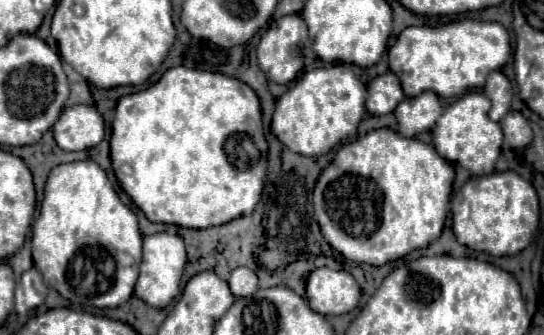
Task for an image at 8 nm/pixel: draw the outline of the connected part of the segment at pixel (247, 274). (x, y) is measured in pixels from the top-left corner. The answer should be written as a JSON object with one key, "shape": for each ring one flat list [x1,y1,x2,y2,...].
{"shape":[[236,268,228,278,234,296,250,296,258,288,258,276,250,268]]}

